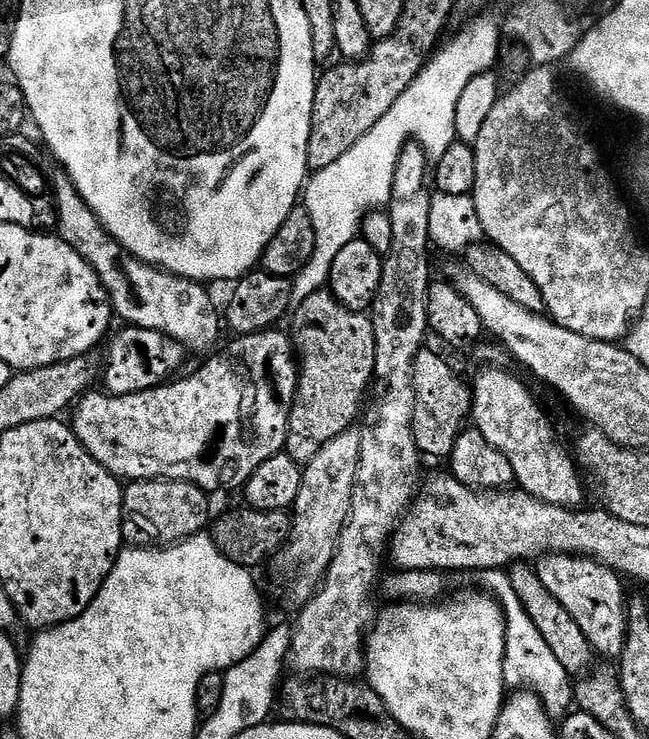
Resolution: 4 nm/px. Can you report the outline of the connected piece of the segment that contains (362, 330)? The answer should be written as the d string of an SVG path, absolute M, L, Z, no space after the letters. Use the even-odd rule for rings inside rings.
M321 290L310 294L301 304L295 305L290 327L290 339L298 357L298 379L296 397L288 419L288 443L286 453L301 466L309 464L322 450L322 446L342 432L349 431L352 415L361 407L364 391L369 391L376 371L376 347L374 326L367 311L347 308L331 291Z

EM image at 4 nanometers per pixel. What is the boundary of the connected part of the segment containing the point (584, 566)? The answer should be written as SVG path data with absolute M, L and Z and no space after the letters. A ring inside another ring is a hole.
M549 554L539 557L534 564L538 578L542 578L542 586L566 606L570 618L578 622L582 634L590 642L593 653L618 658L624 649L626 634L628 633L628 610L624 600L624 588L621 577L600 564L596 560L589 560L587 556L566 556L563 554Z

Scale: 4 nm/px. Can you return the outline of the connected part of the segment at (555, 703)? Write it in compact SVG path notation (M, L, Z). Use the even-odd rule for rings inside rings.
M490 568L479 577L479 580L481 584L479 587L491 593L504 613L504 659L508 662L508 672L528 672L528 680L536 680L538 686L536 695L544 705L544 711L553 721L563 721L574 704L572 680L568 671L564 669L562 662L558 662L558 658L554 658L550 646L546 646L542 634L538 634L538 626L530 622L522 602L518 602L518 594L514 594L514 586L507 571Z

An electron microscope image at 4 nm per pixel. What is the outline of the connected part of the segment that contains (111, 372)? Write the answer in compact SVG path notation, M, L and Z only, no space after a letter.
M124 326L124 329L112 341L110 340L107 341L108 361L105 364L103 361L102 364L102 388L107 395L125 396L144 392L147 388L159 388L180 364L180 345L174 340L169 340L161 332L149 328Z

